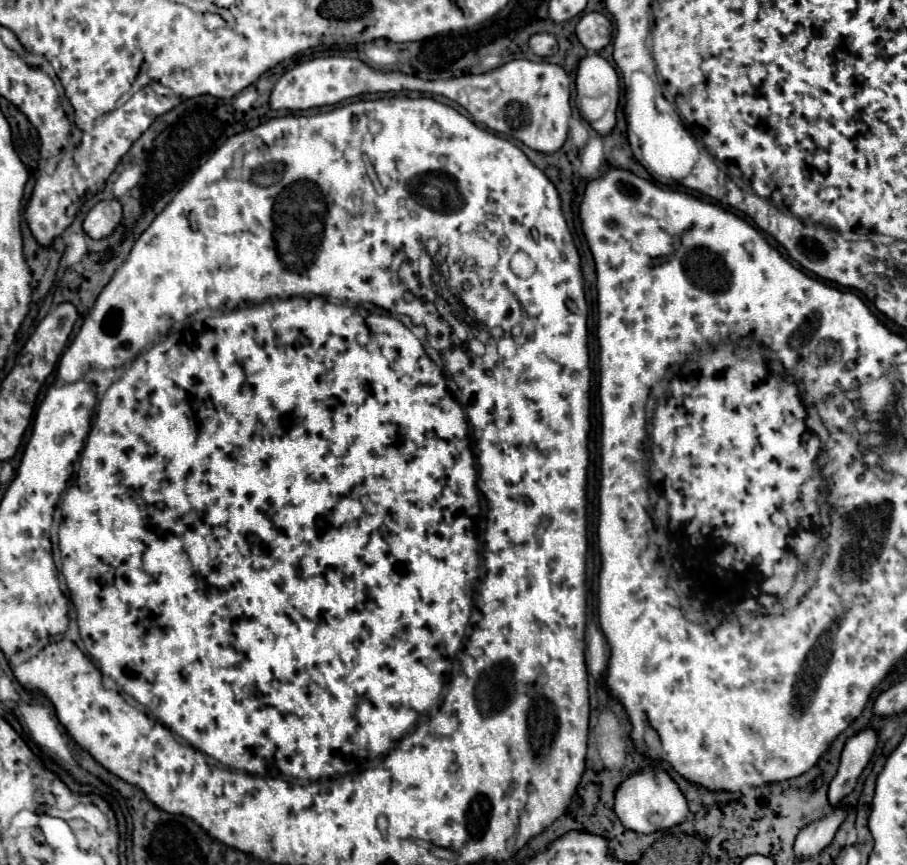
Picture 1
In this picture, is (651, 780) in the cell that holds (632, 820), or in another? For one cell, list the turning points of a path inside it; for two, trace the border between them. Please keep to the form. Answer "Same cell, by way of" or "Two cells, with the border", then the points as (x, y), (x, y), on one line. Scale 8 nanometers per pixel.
Same cell, by way of (642, 800)

